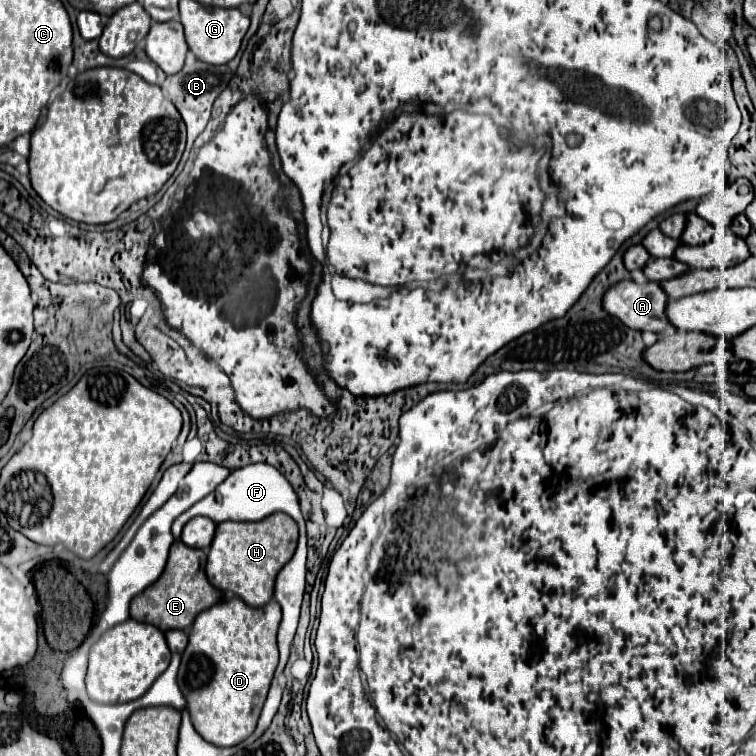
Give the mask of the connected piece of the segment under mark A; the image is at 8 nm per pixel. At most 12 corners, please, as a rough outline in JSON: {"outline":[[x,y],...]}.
{"outline":[[659,283],[613,285],[603,307],[637,331],[675,331]]}

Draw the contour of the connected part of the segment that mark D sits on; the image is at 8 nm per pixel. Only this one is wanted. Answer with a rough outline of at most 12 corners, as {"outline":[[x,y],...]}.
{"outline":[[281,607],[197,615],[177,681],[205,741],[255,731]]}

